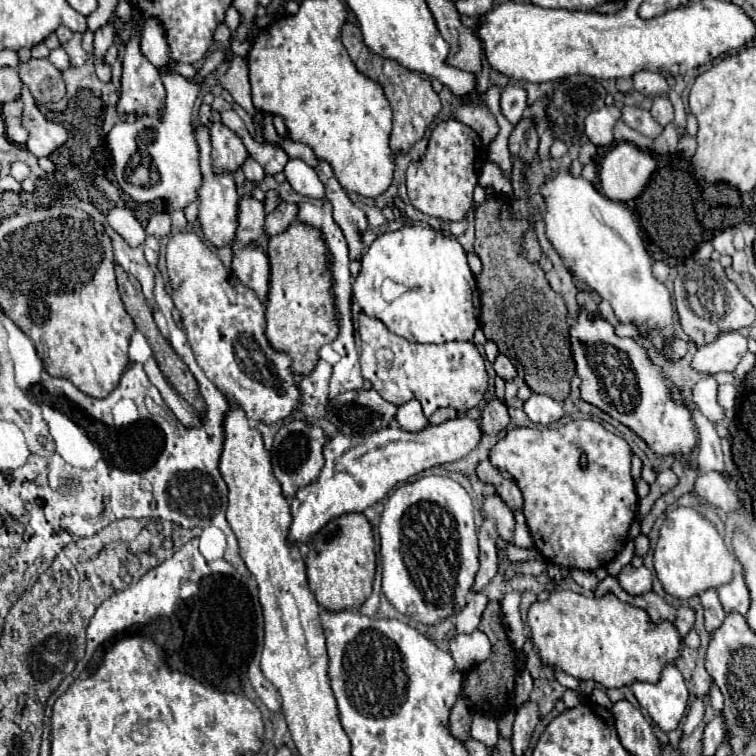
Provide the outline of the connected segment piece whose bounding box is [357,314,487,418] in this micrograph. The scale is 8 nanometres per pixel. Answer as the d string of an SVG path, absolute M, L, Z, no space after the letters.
M359 314L357 334L363 344L363 378L373 384L387 402L401 406L409 400L419 400L427 418L437 408L453 406L455 410L469 410L485 398L487 372L479 350L471 342L447 344L415 344L397 334L391 334L381 320Z

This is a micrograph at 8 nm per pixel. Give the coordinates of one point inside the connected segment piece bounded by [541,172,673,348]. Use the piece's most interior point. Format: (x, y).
(600, 240)

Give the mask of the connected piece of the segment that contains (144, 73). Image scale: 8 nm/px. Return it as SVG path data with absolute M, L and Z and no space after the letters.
M141 32L133 34L125 46L117 114L159 116L163 112L165 88L159 70L139 52L139 40Z

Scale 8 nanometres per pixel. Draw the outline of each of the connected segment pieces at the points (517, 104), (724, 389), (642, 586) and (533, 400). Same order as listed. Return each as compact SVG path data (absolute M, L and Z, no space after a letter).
M509 84L501 92L501 112L515 126L527 108L527 92L515 84Z
M719 384L719 404L725 408L725 410L731 410L735 406L735 386L733 384Z
M626 565L618 575L618 580L621 587L633 596L639 596L651 590L651 572L644 565L639 568Z
M531 394L531 398L523 406L525 414L535 422L535 424L553 424L563 416L563 408L559 402L545 394Z

